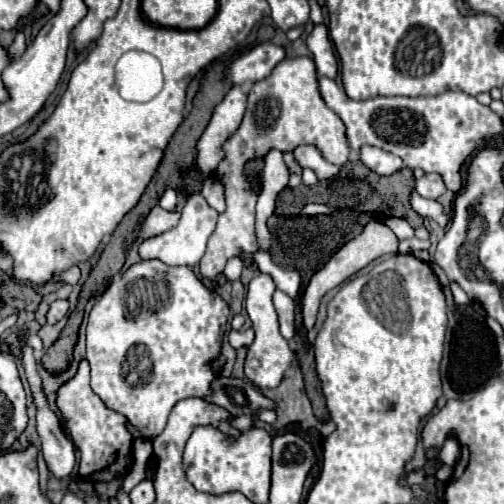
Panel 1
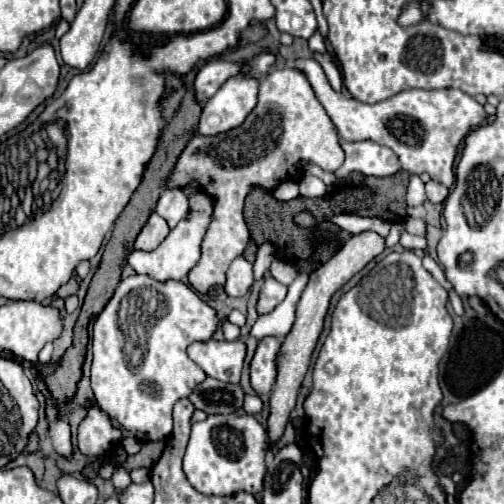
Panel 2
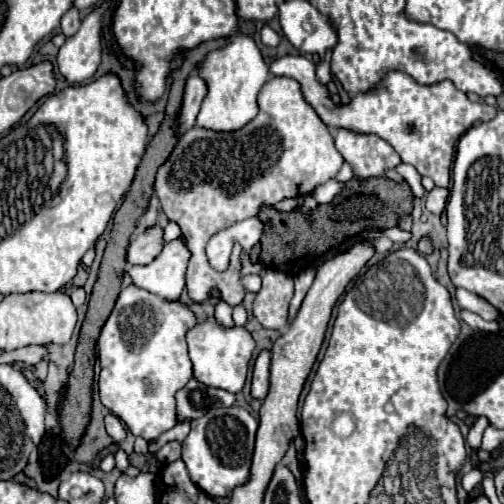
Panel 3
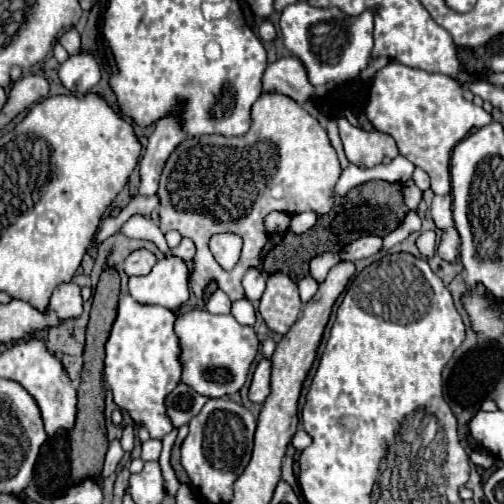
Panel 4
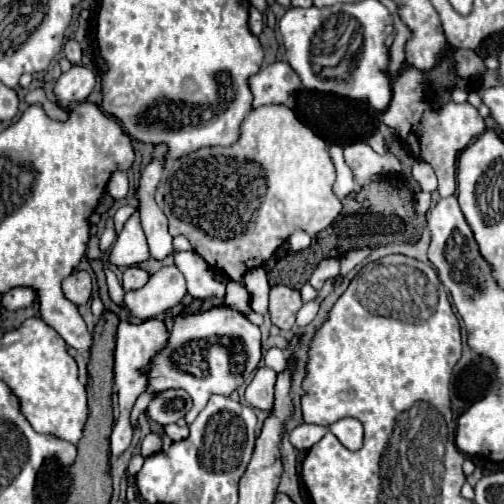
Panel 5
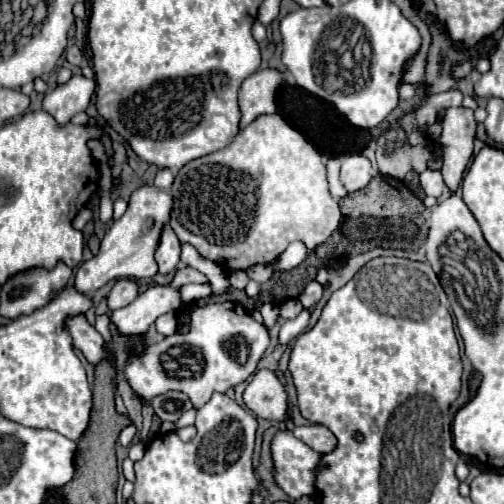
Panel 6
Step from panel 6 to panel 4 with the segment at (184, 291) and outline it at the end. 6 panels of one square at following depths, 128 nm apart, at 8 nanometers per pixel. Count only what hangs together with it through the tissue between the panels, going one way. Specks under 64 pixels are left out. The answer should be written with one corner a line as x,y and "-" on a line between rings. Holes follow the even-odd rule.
132,216
120,230
122,234
126,234
128,238
142,238
142,240
150,240
158,246
160,252
170,254
168,244
164,240
164,234
160,232
158,224
152,222
148,216
-
216,290
216,292
210,296
210,300
206,302
206,308
208,308
208,312
212,312
212,314
230,314
232,302
230,302
230,298
228,298
224,292

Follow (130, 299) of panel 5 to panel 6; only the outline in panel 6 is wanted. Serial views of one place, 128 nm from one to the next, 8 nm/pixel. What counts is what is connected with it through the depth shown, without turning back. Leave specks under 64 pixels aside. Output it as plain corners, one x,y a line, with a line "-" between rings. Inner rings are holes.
186,266
174,272
172,282
154,284
144,290
134,302
124,308
118,308
110,314
110,320
118,326
118,332
124,336
144,336
148,326
166,312
176,312
182,304
180,288
190,282
206,282
208,278
198,270

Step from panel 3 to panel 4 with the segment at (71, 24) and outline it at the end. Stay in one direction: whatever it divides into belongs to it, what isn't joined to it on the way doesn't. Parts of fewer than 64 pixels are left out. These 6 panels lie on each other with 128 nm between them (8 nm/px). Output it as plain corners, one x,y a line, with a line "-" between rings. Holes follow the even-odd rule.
70,28
68,32
62,34
60,38
60,44
66,48
68,54
76,54
80,50
80,34
76,28

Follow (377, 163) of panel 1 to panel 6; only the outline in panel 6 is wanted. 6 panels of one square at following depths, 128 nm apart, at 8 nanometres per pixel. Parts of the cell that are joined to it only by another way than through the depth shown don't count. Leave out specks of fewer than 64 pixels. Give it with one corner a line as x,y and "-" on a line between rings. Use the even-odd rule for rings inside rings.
346,154
342,156
342,170
340,180
348,188
348,192
362,190
376,175
372,162
362,154

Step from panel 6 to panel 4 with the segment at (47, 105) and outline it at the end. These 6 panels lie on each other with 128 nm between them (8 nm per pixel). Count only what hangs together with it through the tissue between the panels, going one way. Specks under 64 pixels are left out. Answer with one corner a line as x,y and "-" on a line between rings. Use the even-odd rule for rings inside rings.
78,52
70,56
64,64
60,64
58,76
72,94
82,96
98,84
100,68
90,52

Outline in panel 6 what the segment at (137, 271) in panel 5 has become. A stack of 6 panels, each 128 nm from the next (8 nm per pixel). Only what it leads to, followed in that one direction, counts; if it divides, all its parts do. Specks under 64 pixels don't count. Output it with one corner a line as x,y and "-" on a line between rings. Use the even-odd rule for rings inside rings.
120,278
108,294
108,308
116,310
116,308
122,308
122,306
130,304
138,296
138,292
140,292
140,288
138,288
136,280

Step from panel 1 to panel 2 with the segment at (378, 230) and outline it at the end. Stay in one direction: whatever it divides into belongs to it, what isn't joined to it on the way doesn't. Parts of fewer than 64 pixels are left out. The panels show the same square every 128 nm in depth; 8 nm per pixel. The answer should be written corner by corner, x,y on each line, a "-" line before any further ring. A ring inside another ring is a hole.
372,230
354,234
324,266
320,266
318,270
314,270
310,274
308,286
304,288
300,302
296,306
296,322
294,322
290,334
286,336
286,340
282,342
282,350
280,350
280,356
278,356
278,378
276,378
276,384
270,392
270,418
268,418
268,438
270,440
278,440
282,436
288,414
292,412
292,408
296,404
296,394
298,394
298,388
304,380
304,374
306,374
312,350
316,346
316,340
322,332
324,316
328,312
328,304
330,304
332,294
340,286
344,286
354,274
358,274
372,258
382,254
384,248
386,248
386,238
372,232

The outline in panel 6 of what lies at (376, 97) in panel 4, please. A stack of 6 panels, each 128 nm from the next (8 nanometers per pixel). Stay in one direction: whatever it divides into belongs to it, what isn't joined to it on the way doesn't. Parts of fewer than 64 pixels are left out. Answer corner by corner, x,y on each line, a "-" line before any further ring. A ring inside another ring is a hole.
460,106
448,108
442,120
442,134
430,138
434,144
442,148
442,178
444,184
456,192
464,170
472,158
472,146
476,138
476,120
474,112

